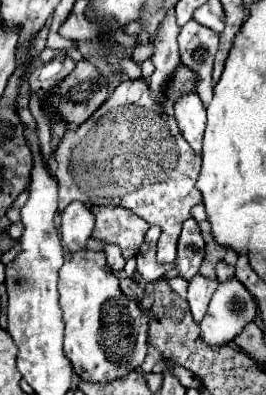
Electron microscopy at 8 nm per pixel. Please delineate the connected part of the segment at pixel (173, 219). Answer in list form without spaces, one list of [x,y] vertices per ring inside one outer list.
[[[146,79],[124,81],[90,119],[76,131],[66,131],[54,149],[56,179],[60,185],[60,213],[72,201],[92,205],[118,205],[134,211],[150,225],[162,229],[158,261],[176,259],[176,243],[190,209],[202,203],[194,187],[200,173],[200,157],[182,139],[176,119],[154,99]]]

